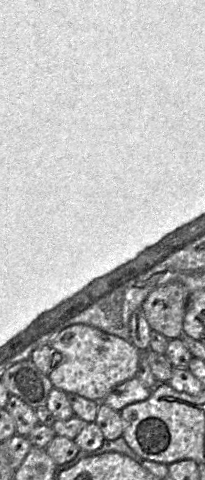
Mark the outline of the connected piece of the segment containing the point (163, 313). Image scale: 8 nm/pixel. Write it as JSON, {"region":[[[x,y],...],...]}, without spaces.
{"region":[[[178,282],[168,283],[152,291],[140,312],[150,328],[168,340],[180,338],[189,299],[188,289]]]}

